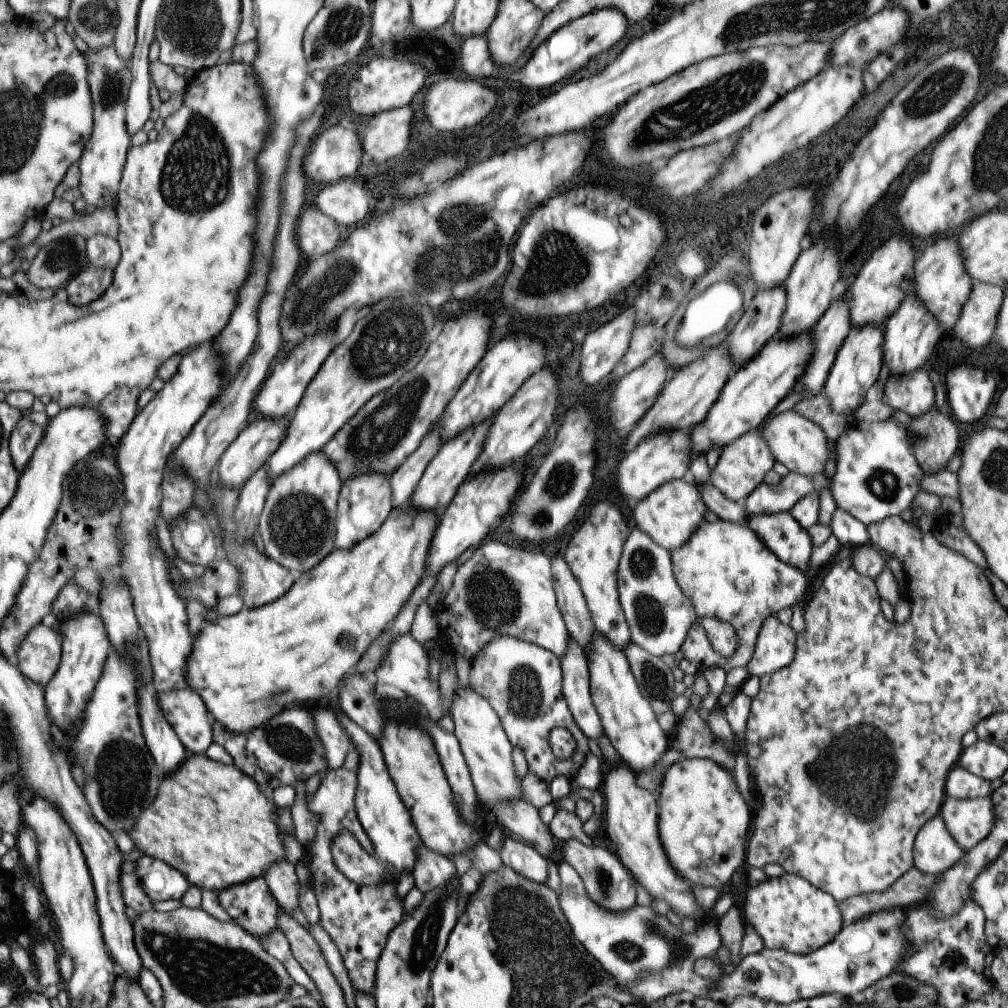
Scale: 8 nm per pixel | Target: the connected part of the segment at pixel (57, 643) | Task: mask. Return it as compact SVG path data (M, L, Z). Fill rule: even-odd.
M41 623L30 628L14 652L15 665L24 677L39 684L47 684L56 671L61 648L62 638L56 627L45 627Z

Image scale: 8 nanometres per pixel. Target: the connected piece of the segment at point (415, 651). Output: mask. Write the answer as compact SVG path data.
M409 631L400 634L389 642L385 654L379 661L378 668L374 668L374 673L378 684L383 684L383 686L387 684L387 686L399 688L405 694L405 697L410 697L425 710L431 721L436 722L439 718L448 714L449 704L445 704L439 698L437 683L428 676L427 654Z

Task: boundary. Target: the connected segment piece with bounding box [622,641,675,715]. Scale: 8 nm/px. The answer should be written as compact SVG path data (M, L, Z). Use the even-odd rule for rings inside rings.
M629 641L622 650L641 696L644 696L655 715L671 711L673 675L659 657L649 654Z

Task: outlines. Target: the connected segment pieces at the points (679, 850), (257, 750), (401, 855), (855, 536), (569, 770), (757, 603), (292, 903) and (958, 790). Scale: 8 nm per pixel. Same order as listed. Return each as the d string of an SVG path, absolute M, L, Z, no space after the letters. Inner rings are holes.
M682 759L666 768L656 786L657 832L661 848L672 869L691 886L699 884L719 889L744 863L751 814L729 771L709 759Z
M297 705L281 709L270 719L253 727L248 733L234 733L225 729L223 747L231 756L234 767L248 776L264 794L279 785L294 788L299 779L307 780L311 774L327 770L319 736L312 723L310 712Z
M343 711L336 714L336 719L342 731L350 738L351 746L358 752L354 809L361 828L373 845L373 852L365 852L357 839L343 829L332 838L330 844L333 864L345 878L358 885L376 885L381 881L397 882L403 870L412 872L415 847L421 845L421 842L413 828L410 814L388 775L378 742Z
M840 508L833 511L829 527L830 532L838 540L839 546L853 548L869 543L866 526Z
M496 634L469 662L468 687L482 696L496 712L501 728L511 746L521 749L527 770L547 786L553 776L571 778L587 754L586 736L575 724L562 695L562 676L558 658L546 648L519 640L511 635ZM552 728L569 731L575 748L568 759L557 760L551 752L548 736Z
M721 519L713 522L699 523L691 536L679 547L670 551L672 573L684 596L692 602L694 615L697 619L711 617L731 624L738 636L738 645L729 658L719 656L709 646L708 641L702 636L701 626L697 620L687 631L685 640L681 643L680 650L685 660L689 660L698 671L718 668L724 672L731 668L743 668L751 656L760 626L766 616L775 616L781 608L792 608L795 600L806 592L807 583L805 573L798 568L781 562L772 552L762 546L762 542L747 528L740 524Z
M283 859L272 862L262 877L278 906L292 915L292 910L297 906L297 883L299 883L294 866Z
M955 764L946 774L944 796L954 799L972 799L987 797L991 794L989 781L977 775L972 775Z

